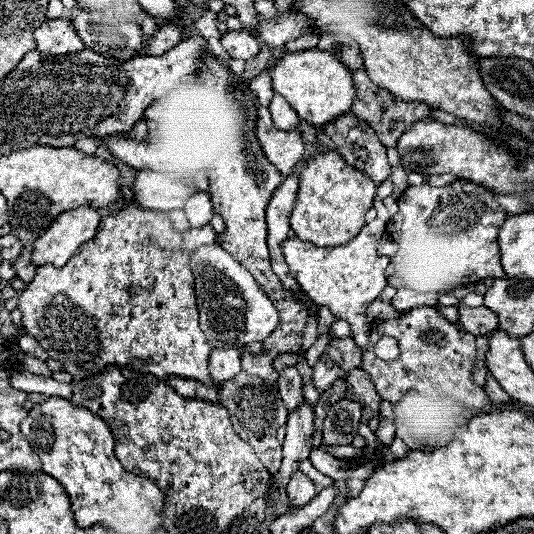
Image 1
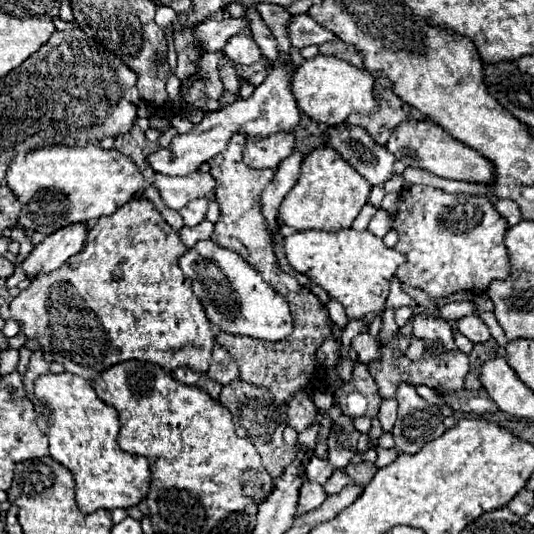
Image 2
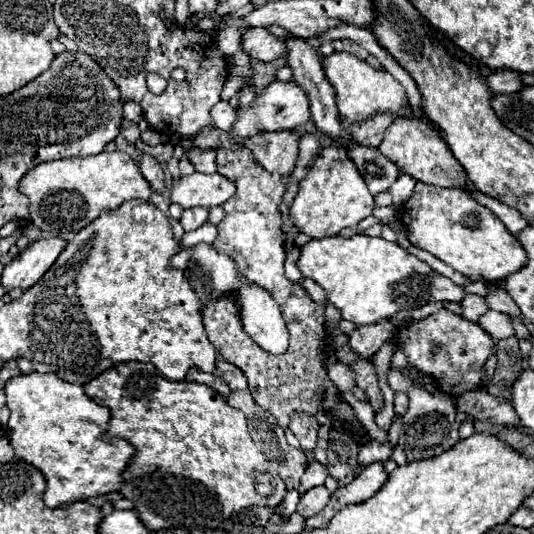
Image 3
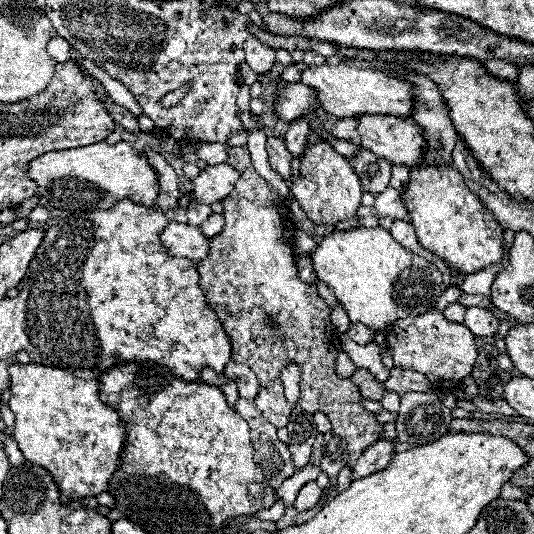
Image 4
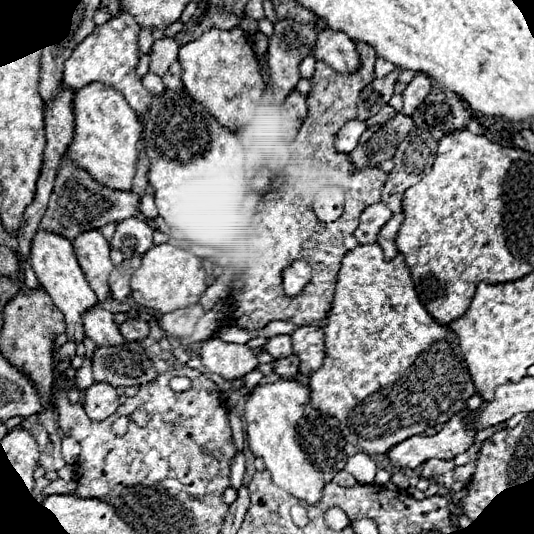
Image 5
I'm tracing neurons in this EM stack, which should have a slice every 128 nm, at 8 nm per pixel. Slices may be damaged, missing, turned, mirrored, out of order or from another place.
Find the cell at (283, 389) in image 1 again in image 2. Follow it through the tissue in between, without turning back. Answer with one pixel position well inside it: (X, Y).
(302, 412)

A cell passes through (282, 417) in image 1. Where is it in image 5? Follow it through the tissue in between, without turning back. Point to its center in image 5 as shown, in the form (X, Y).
(415, 154)

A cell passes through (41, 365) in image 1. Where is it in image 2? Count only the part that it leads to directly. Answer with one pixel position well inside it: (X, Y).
(39, 367)

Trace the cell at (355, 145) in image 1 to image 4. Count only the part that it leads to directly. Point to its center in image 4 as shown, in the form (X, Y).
(375, 174)

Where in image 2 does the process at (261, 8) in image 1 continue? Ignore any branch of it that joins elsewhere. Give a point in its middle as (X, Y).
(272, 111)

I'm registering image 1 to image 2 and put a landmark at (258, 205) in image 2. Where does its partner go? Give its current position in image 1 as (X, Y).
(262, 209)

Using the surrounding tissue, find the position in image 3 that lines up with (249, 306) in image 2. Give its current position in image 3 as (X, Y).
(244, 312)

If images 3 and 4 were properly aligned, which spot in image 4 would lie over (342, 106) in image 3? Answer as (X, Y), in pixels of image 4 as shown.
(319, 108)

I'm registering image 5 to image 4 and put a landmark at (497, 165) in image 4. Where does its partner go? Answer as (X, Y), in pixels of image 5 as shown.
(38, 150)

